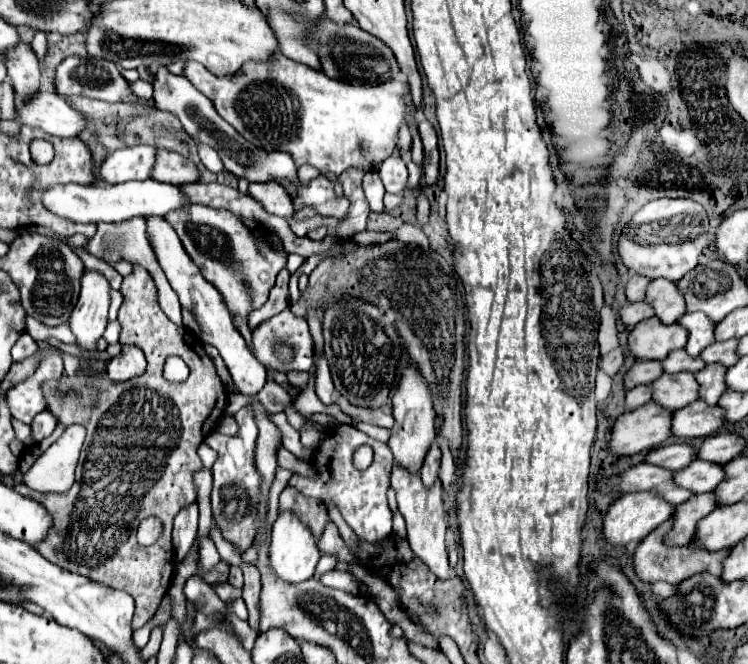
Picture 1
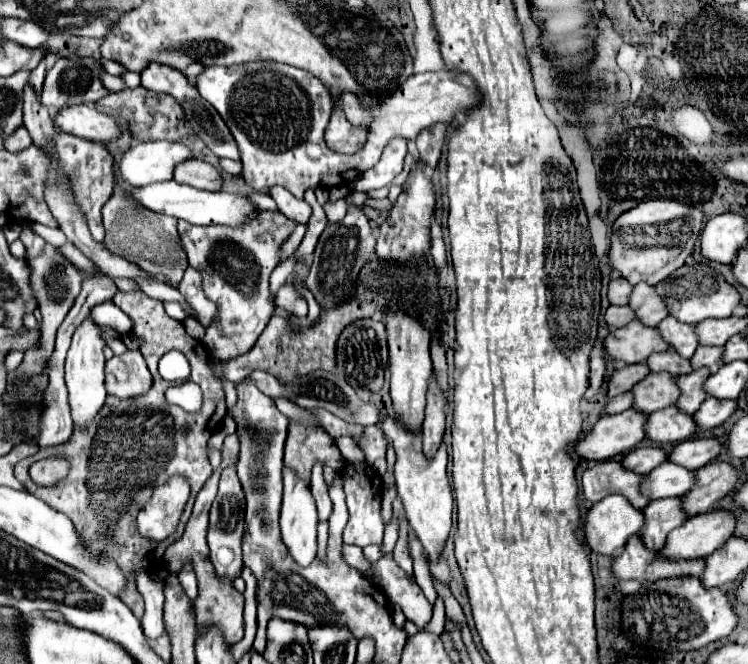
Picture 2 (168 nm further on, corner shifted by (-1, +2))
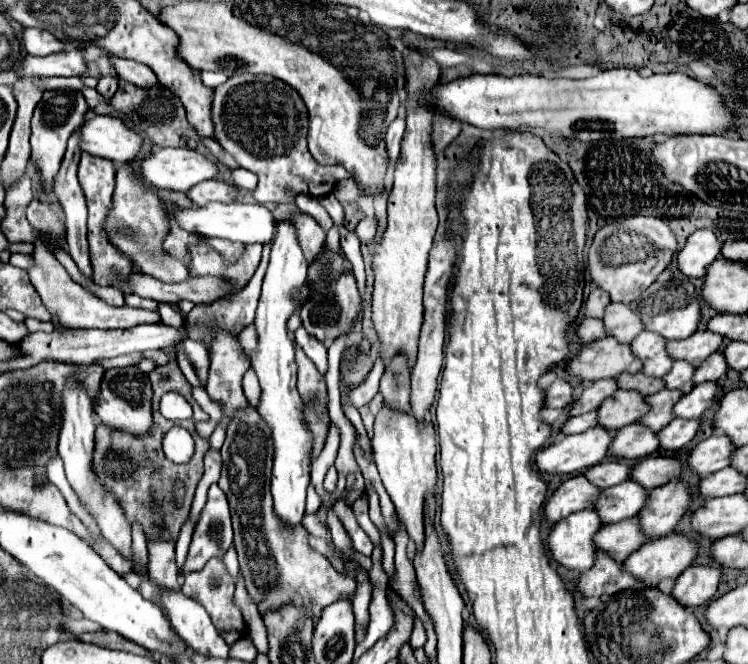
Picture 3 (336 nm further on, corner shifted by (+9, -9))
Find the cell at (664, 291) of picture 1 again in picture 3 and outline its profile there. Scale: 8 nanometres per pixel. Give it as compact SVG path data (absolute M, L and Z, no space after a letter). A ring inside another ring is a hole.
M611 302L605 308L605 328L609 332L609 336L615 336L619 342L623 344L631 344L631 340L645 330L645 324L641 324L641 320L637 320L637 314L629 308L629 304L621 304L621 302Z

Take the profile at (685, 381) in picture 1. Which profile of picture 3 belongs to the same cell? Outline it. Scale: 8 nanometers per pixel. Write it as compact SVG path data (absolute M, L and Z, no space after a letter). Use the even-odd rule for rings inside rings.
M617 390L599 406L599 424L607 430L619 430L633 422L639 422L641 416L649 410L645 396L637 390Z

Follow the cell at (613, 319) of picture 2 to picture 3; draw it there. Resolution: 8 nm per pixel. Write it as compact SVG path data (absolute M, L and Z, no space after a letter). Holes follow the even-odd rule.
M585 318L579 328L577 328L577 336L583 340L583 344L591 344L599 338L605 338L607 332L605 332L605 324L603 320L599 318Z

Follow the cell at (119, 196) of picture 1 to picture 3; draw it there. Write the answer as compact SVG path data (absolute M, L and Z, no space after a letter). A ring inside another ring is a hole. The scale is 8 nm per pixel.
M213 202L213 204L207 204L207 206L177 208L175 210L175 220L187 232L207 236L207 238L227 238L227 240L241 242L241 244L253 244L253 242L265 244L265 242L271 240L273 228L275 228L275 218L265 206L261 206L261 204L241 204L241 202L229 202L229 204Z

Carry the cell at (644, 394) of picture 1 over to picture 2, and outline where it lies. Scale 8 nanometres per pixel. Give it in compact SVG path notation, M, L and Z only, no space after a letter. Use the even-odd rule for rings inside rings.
M631 391L607 399L607 403L605 403L605 407L603 407L603 413L605 413L605 415L613 415L613 413L625 411L625 409L629 409L629 407L631 407Z

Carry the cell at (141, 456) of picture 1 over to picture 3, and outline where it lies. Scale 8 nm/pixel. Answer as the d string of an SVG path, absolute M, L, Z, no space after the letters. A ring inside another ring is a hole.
M175 346L165 348L165 354L171 356L171 362L165 364L165 366L157 366L153 372L147 374L149 382L153 386L153 424L151 424L151 430L145 436L129 436L129 432L121 432L117 428L109 428L107 424L99 424L97 430L95 430L93 472L95 472L97 482L105 484L107 490L113 492L119 498L119 504L125 510L125 518L129 520L129 524L139 522L143 526L147 540L151 540L151 534L155 532L153 522L157 518L153 514L153 506L155 506L155 500L163 500L163 498L159 498L159 492L163 492L167 496L167 506L165 506L165 514L163 516L165 516L165 520L169 524L169 530L165 532L165 540L175 542L177 536L179 536L181 524L185 522L185 518L189 514L189 506L191 506L195 488L197 488L197 484L199 484L199 480L203 476L203 456L209 450L209 440L199 438L199 434L195 430L195 422L209 420L209 416L201 410L201 406L191 396L191 384L185 380L185 376L181 374L179 366L173 360L175 358ZM163 376L167 376L167 380L163 380ZM169 390L179 390L179 394L183 394L193 408L193 418L187 420L187 430L189 430L189 434L195 440L195 454L193 454L193 458L187 464L173 464L173 462L169 462L165 458L163 450L161 450L161 438L173 426L171 420L165 420L159 414L159 400ZM173 480L185 480L185 490L187 490L185 492L185 504L179 510L173 510L173 506L171 506Z

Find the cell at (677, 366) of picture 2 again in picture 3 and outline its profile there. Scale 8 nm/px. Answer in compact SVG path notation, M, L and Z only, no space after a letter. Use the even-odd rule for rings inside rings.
M643 372L621 374L617 378L617 382L619 382L619 388L623 388L623 390L637 390L637 392L641 392L645 396L655 394L655 392L659 392L659 390L665 388L665 384L663 384L661 378L651 378L651 376L647 378L647 376L643 376Z

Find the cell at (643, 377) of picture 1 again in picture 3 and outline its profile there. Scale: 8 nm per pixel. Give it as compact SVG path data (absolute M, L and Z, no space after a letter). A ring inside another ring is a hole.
M597 380L597 382L589 384L589 386L583 390L583 394L579 396L579 400L573 402L571 416L597 410L597 408L603 404L603 400L613 394L613 390L619 390L617 380Z

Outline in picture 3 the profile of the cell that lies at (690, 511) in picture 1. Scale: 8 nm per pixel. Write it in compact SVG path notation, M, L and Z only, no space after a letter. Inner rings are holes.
M627 518L621 522L605 524L595 534L597 548L609 552L619 564L623 564L625 558L629 558L645 542L649 542L649 538L641 532L639 518Z

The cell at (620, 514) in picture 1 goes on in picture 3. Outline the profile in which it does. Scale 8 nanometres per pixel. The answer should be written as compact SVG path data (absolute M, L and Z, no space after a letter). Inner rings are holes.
M581 510L557 522L549 534L549 550L553 558L571 570L587 572L597 558L593 536L603 528L595 510Z

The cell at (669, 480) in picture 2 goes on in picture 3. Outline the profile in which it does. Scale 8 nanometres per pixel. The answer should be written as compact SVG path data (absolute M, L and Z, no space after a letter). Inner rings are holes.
M627 480L625 484L617 484L613 488L605 488L597 500L597 504L593 506L593 510L597 510L597 514L601 516L601 520L605 524L609 522L621 522L625 518L637 516L641 512L641 508L647 504L651 490L647 490L645 486Z

